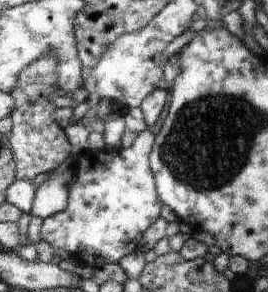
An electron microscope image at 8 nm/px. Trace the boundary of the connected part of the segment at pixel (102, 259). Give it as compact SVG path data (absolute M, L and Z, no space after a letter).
M148 127L127 149L117 147L113 150L93 150L75 156L73 175L68 181L66 208L62 212L42 219L40 239L47 241L55 250L63 249L70 253L76 263L91 265L94 271L102 268L105 263L118 263L123 256L141 251L141 238L145 235L146 229L159 219L162 206L149 161L154 136L155 130Z

